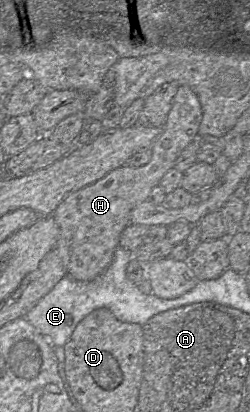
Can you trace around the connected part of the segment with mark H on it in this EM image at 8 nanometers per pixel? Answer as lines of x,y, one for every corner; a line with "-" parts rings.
180,85
173,97
162,132
151,147
150,161
141,167
121,166
95,183
68,194
52,214
59,229
55,249
67,269
67,275
78,281
91,281
111,265
119,238
129,225
132,210
147,200
151,190
172,168
180,153
198,136
202,109
197,95

